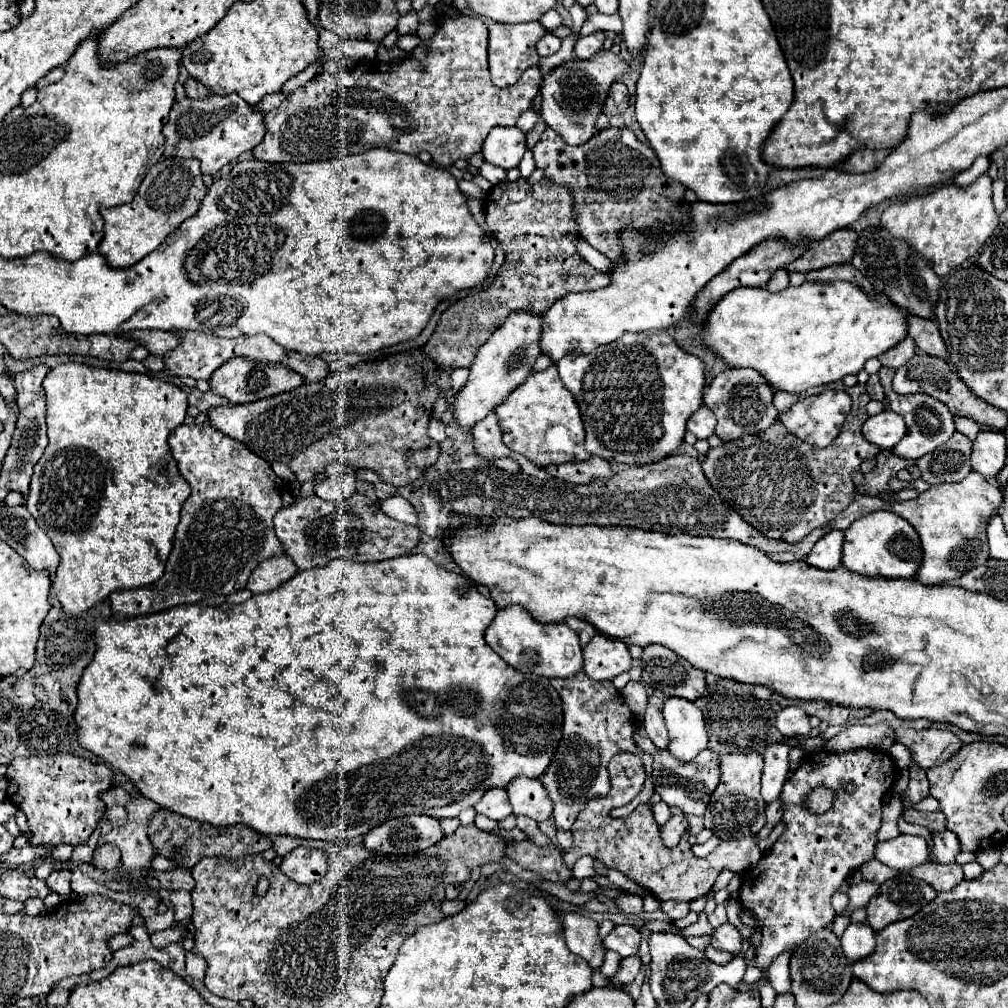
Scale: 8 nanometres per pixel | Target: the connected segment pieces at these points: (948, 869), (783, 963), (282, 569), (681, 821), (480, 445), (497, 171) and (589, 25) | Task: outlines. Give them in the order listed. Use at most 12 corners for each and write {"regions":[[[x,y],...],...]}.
{"regions":[[[933,859],[909,871],[935,891],[949,891],[963,881],[957,863]],[[789,953],[769,965],[769,985],[777,993],[789,993]],[[285,555],[263,561],[249,577],[257,595],[279,587],[297,573]],[[673,815],[661,825],[661,837],[667,847],[675,847],[687,831],[687,819]],[[495,413],[477,421],[473,447],[483,457],[507,457]],[[485,161],[479,169],[492,185],[506,181],[507,171]],[[621,15],[589,17],[577,40],[593,31],[621,31]]]}

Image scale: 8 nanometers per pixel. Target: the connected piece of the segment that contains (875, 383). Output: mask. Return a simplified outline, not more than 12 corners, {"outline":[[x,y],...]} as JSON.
{"outline":[[871,375],[865,387],[871,399],[883,401],[885,393],[877,375]]}

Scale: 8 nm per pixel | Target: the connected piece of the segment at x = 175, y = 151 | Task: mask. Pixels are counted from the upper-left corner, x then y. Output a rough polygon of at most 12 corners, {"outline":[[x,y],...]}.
{"outline":[[237,93],[175,101],[165,157],[215,175],[265,135]]}

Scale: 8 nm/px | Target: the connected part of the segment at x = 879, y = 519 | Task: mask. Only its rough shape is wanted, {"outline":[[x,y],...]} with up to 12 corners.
{"outline":[[893,511],[859,517],[843,567],[915,579],[919,533]]}

